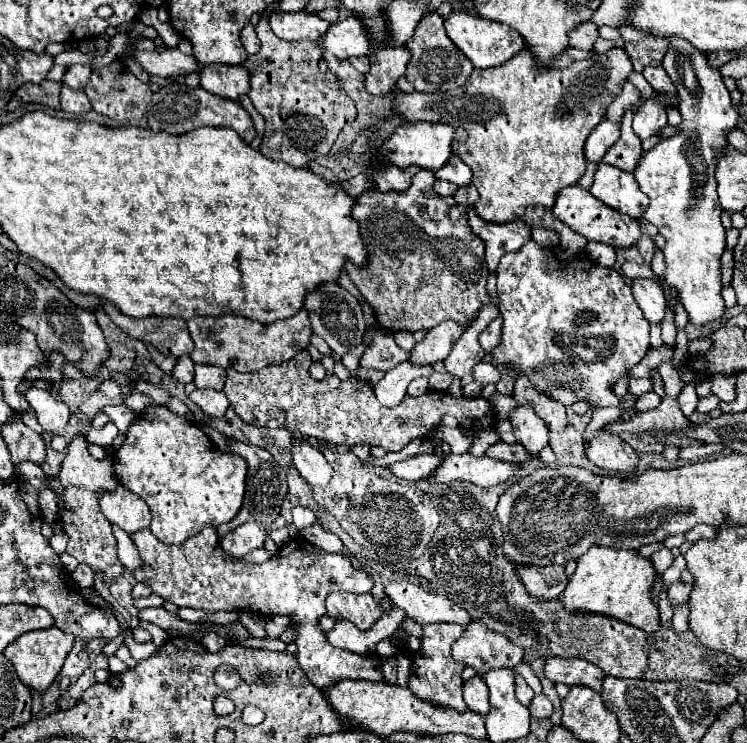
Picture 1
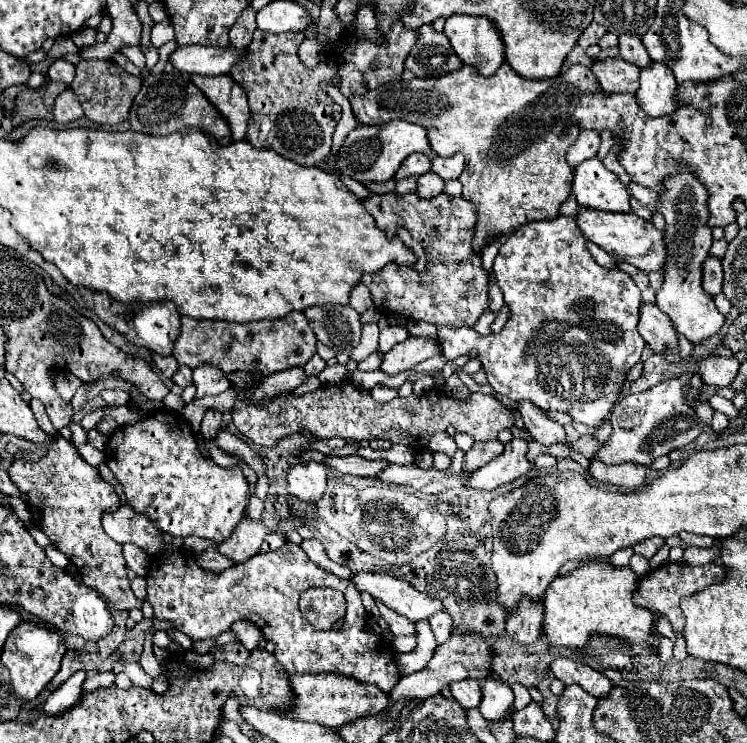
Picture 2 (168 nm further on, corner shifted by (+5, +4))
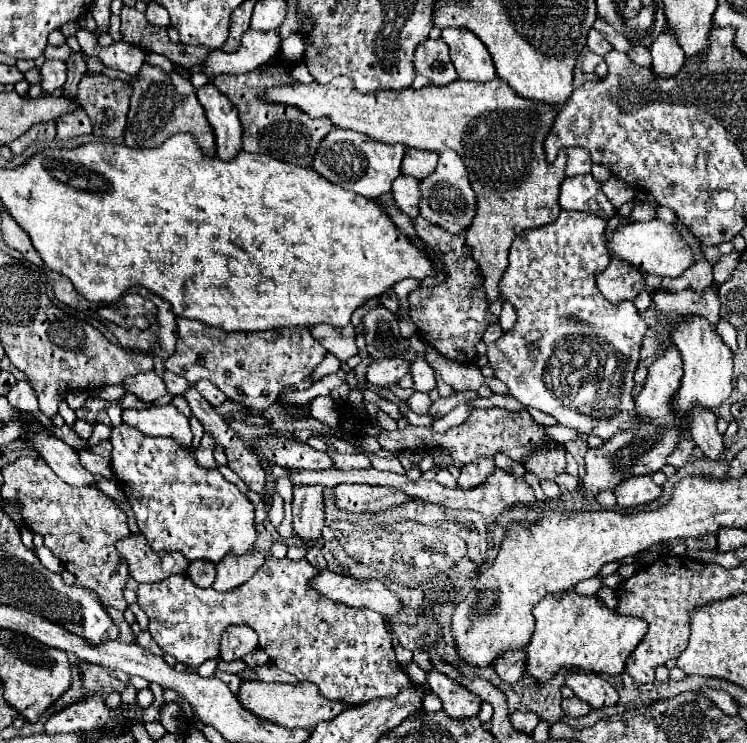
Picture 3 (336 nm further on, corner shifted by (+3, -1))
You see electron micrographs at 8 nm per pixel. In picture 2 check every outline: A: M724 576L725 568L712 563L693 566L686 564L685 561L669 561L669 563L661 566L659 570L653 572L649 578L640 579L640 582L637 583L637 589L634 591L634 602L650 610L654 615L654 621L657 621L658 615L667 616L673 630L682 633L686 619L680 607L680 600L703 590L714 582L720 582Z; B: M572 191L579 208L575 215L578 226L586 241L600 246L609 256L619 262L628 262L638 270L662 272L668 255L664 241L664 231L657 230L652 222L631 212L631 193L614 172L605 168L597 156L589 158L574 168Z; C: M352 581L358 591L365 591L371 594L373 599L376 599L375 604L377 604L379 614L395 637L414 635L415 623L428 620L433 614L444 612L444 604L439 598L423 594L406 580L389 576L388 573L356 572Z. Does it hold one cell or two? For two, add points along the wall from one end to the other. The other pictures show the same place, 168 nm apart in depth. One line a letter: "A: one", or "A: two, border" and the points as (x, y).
A: one
B: two, border (579, 206), (583, 205), (586, 208), (601, 209), (605, 212), (630, 211)
C: two, border (376, 601), (379, 600), (414, 623)

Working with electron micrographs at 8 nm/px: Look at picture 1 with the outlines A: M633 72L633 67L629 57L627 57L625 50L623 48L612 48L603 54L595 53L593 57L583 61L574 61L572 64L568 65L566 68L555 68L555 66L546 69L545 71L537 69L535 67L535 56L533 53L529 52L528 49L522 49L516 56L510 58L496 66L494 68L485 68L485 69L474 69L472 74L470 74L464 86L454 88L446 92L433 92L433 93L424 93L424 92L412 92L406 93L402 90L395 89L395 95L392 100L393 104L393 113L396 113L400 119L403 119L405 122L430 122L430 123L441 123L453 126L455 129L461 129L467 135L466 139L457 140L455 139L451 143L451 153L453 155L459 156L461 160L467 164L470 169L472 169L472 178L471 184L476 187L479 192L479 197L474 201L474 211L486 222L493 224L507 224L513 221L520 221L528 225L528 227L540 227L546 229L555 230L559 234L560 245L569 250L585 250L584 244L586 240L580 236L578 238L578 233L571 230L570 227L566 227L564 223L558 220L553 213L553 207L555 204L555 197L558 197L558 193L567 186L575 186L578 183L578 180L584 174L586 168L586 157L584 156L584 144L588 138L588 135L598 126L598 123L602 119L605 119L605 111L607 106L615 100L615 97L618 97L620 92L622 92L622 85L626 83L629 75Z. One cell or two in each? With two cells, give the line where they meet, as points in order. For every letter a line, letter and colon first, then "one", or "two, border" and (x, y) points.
A: one

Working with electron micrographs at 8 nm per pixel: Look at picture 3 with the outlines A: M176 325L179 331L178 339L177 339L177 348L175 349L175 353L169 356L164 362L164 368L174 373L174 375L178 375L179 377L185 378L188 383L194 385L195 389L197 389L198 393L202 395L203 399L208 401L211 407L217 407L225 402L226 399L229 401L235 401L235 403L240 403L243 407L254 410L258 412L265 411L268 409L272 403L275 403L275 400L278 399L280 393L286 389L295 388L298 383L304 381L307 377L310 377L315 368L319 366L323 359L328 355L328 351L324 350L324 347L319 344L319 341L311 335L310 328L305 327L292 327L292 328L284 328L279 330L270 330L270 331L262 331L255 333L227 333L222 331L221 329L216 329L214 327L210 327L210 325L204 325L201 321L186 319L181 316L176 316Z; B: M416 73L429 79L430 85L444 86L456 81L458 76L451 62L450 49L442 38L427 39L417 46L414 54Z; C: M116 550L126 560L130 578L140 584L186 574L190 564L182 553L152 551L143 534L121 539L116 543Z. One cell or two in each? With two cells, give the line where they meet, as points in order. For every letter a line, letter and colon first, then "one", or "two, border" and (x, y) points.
A: two, border (193, 384), (200, 379), (209, 380), (227, 398)
B: one
C: one

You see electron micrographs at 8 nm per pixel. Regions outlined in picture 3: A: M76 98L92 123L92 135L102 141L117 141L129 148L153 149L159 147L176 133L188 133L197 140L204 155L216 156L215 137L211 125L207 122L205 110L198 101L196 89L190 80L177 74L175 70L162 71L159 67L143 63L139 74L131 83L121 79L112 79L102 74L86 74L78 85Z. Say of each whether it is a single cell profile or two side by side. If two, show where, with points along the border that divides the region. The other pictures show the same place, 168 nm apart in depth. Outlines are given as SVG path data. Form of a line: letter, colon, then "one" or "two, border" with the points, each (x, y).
A: two, border (129, 83), (131, 88), (129, 107), (125, 128), (120, 141)

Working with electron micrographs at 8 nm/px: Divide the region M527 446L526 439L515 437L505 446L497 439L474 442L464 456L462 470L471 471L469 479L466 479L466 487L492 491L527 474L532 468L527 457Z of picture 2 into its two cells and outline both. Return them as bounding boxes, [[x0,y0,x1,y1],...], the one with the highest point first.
[[466,437,532,491],[462,439,505,472]]

